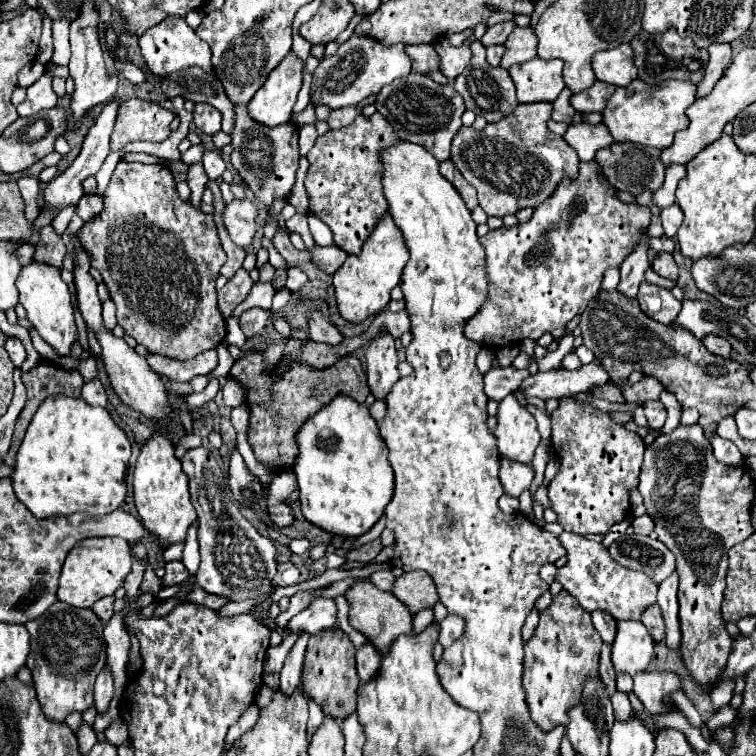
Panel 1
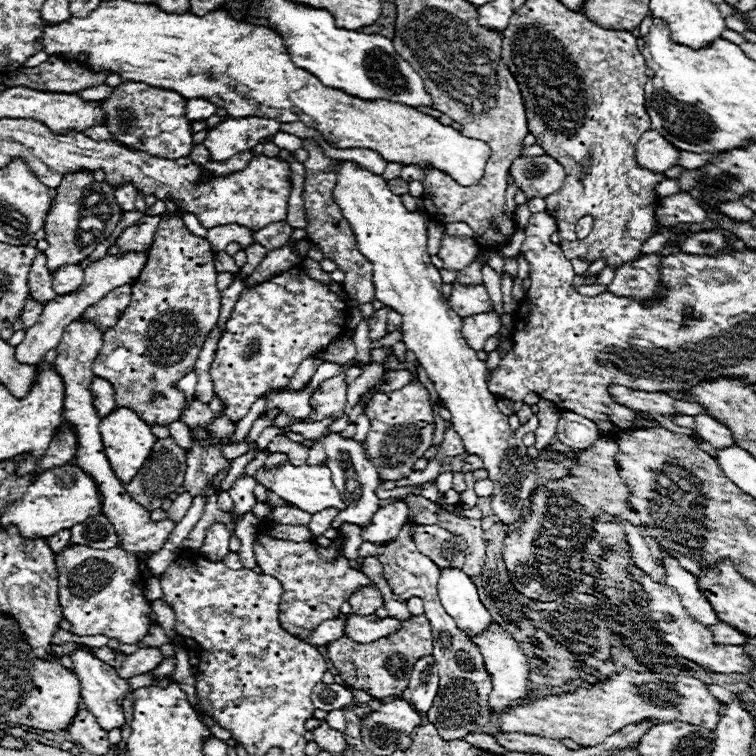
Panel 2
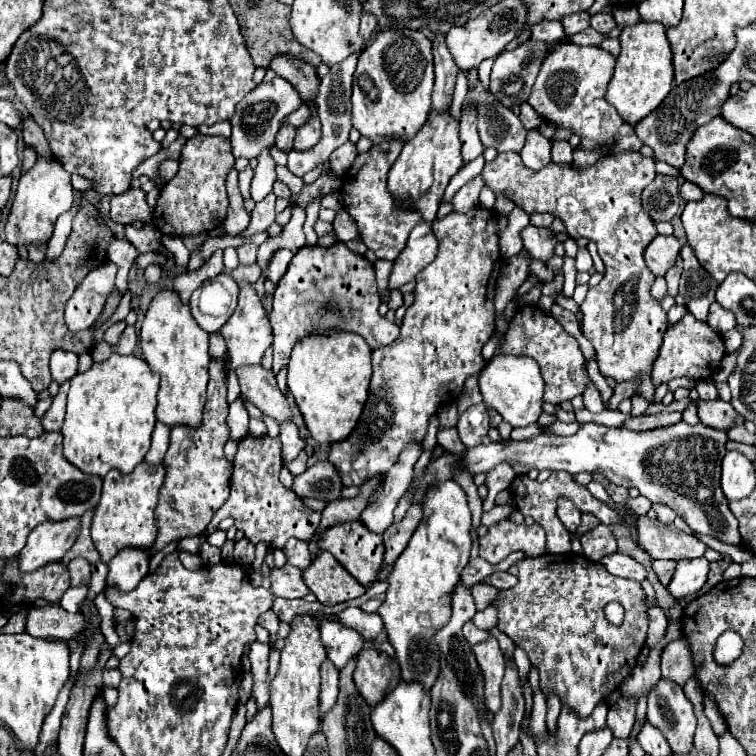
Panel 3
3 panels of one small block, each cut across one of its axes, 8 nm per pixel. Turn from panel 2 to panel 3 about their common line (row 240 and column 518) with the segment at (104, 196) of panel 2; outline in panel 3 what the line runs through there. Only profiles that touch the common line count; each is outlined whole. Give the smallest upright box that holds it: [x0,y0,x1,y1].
[490,40,546,108]

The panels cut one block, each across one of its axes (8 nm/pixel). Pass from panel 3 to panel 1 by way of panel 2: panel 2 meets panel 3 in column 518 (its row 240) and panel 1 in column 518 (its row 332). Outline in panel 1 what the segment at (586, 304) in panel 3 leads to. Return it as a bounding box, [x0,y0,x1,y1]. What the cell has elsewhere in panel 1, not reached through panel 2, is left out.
[452,102,578,218]

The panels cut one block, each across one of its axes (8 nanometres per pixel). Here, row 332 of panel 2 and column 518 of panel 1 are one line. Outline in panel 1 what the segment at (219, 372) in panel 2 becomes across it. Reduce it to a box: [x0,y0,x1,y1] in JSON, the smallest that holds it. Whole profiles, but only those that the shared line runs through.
[464,160,650,348]

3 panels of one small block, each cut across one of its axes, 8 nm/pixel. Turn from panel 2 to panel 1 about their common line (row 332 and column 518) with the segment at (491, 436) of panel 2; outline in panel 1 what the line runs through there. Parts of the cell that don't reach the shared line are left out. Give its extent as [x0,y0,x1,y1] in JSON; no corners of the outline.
[494,394,540,464]

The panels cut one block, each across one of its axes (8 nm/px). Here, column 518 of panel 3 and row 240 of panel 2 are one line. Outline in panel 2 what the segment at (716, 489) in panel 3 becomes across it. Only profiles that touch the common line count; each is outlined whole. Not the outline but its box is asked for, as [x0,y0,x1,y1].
[438,236,476,270]

